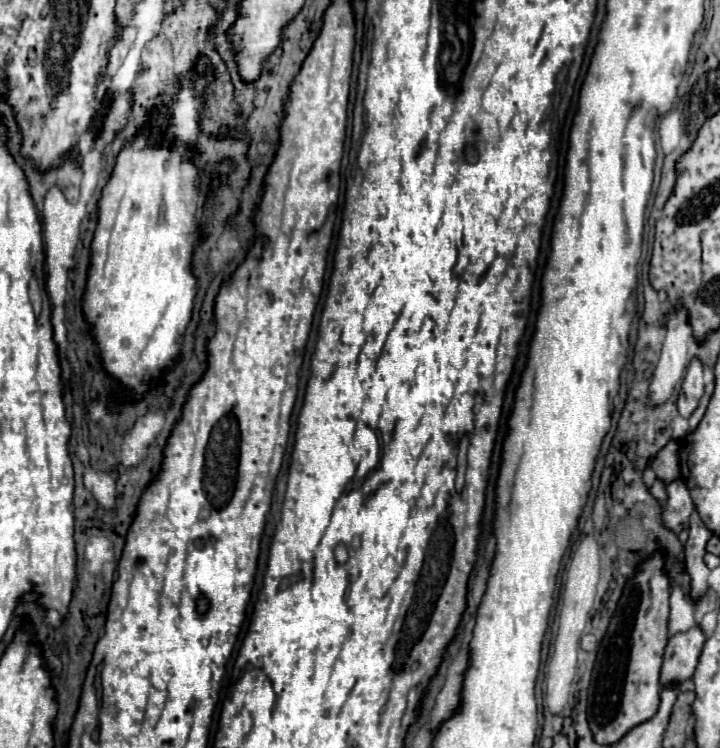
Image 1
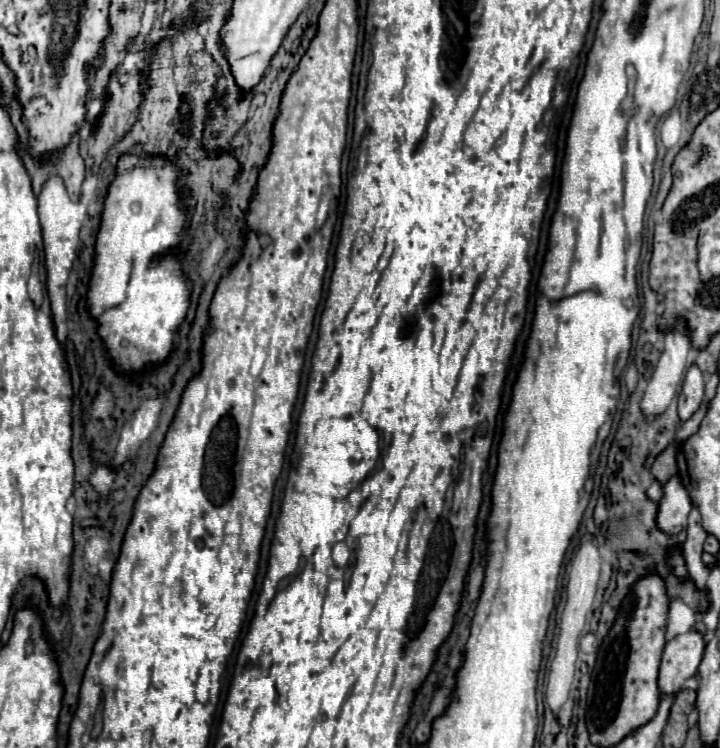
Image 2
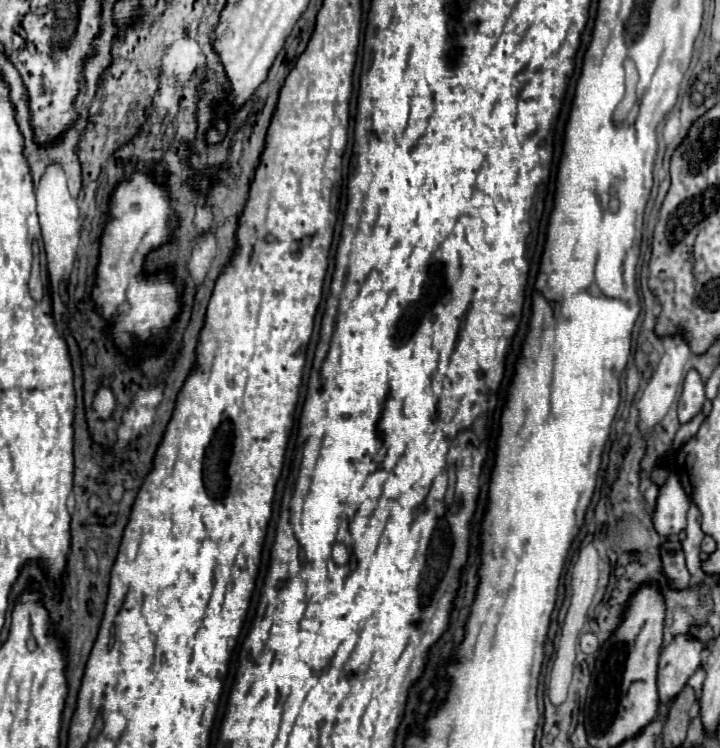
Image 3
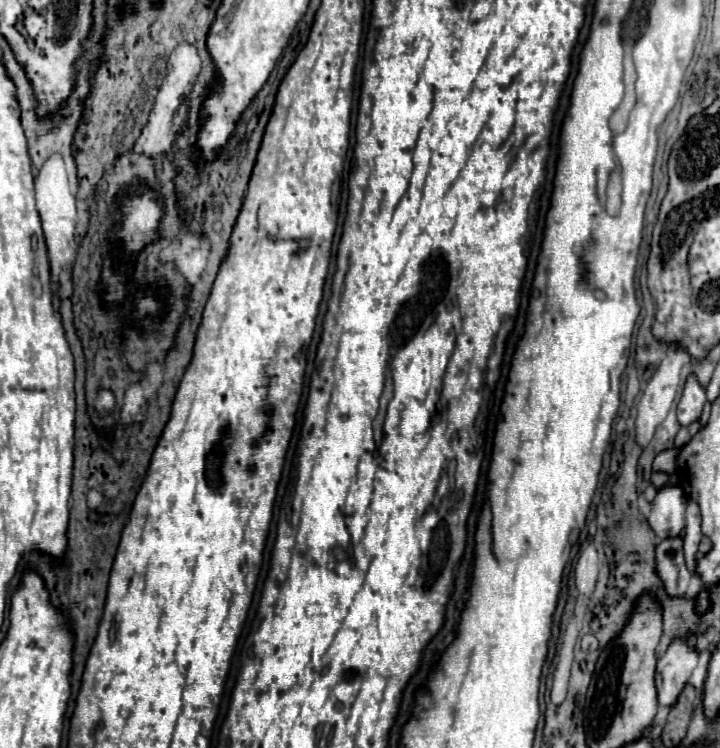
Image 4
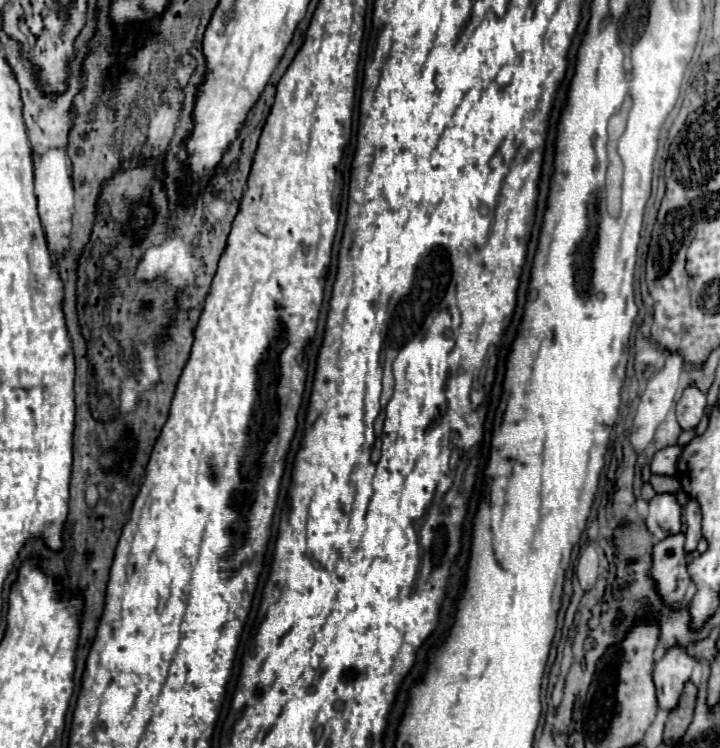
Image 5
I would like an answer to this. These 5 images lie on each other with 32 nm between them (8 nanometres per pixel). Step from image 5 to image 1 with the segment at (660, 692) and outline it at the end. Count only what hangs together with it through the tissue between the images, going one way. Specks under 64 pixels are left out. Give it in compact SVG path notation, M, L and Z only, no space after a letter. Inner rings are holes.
M698 626L670 638L660 668L660 684L664 688L676 688L684 680L692 678L702 646L704 646L704 632Z

